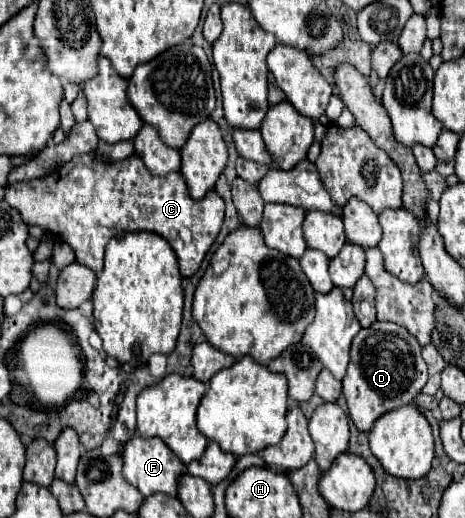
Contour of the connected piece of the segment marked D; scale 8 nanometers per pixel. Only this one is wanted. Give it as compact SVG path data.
M376 321L368 329L360 329L352 341L348 371L342 379L350 417L360 431L368 433L378 417L412 403L422 391L428 381L428 369L420 351L418 341L400 325Z

